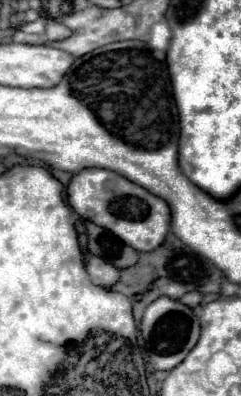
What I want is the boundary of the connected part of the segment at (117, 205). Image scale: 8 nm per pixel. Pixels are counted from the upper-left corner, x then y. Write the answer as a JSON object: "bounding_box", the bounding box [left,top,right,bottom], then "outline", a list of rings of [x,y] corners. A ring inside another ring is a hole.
{"bounding_box":[68,168,170,252],"outline":[[[88,168],[78,172],[68,184],[68,202],[82,218],[110,230],[136,252],[156,250],[164,242],[170,228],[168,204],[112,170]]]}

